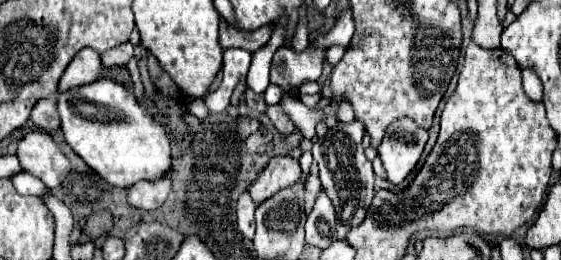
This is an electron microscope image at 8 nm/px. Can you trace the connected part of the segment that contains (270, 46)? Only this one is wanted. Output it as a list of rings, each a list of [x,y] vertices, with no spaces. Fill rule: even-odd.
[[[282,16],[275,25],[271,38],[252,54],[252,64],[248,70],[248,88],[256,94],[262,94],[270,84],[270,62],[274,52],[283,45],[286,28],[288,25],[287,16]]]

